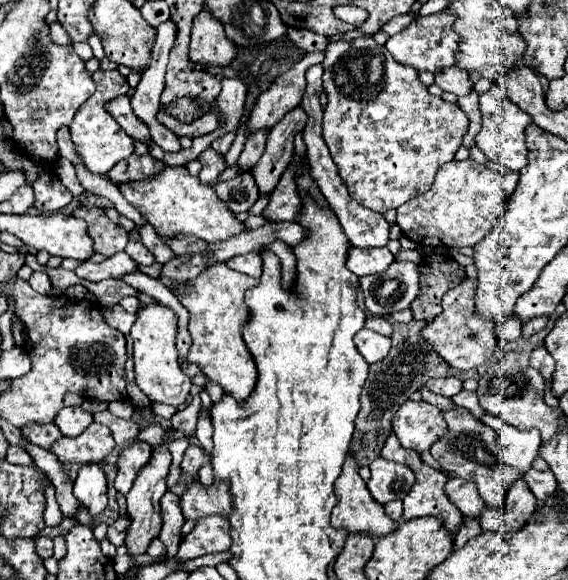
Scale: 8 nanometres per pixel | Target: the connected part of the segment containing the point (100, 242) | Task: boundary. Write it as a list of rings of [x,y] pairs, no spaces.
[[[79,206],[73,210],[73,216],[83,218],[87,222],[89,236],[93,238],[93,250],[97,254],[117,254],[125,248],[129,234],[125,232],[123,226],[111,222],[103,214],[103,208]]]

